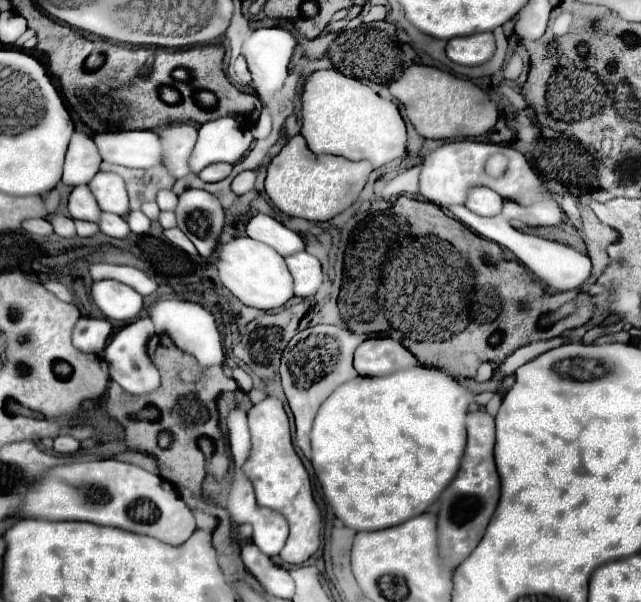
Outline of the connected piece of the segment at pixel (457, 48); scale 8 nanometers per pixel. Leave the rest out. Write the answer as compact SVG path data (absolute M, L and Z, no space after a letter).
M475 33L469 37L453 37L447 43L447 57L459 65L481 65L495 53L493 33Z

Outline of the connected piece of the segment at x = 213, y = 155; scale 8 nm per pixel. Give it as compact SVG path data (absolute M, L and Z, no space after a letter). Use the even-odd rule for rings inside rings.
M221 117L207 121L199 127L199 139L189 159L189 169L199 173L203 167L213 161L203 159L233 159L227 163L237 163L249 149L253 135L249 129L243 129L235 117Z

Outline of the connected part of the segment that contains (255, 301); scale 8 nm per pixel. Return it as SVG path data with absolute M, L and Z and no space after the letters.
M237 237L229 243L221 243L219 251L219 277L223 285L245 305L255 309L277 309L293 297L293 277L287 269L285 259L265 243L251 237Z

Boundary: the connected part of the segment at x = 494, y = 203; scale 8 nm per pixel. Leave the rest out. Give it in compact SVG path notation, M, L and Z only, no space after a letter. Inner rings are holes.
M477 187L477 189L471 189L471 193L467 195L465 207L483 217L495 217L503 209L503 197L499 197L493 189Z

